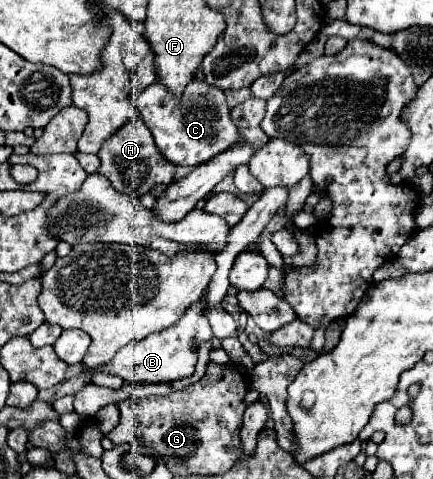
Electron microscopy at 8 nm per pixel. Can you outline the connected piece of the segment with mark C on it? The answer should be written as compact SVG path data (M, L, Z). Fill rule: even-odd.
M156 81L138 97L138 111L154 135L160 153L174 165L182 167L202 165L238 143L248 143L250 147L260 149L270 141L262 129L238 129L230 119L230 109L226 105L224 93L210 85L206 85L204 91L184 91L182 101L178 103L174 95L170 95L170 91L166 91L164 85Z

